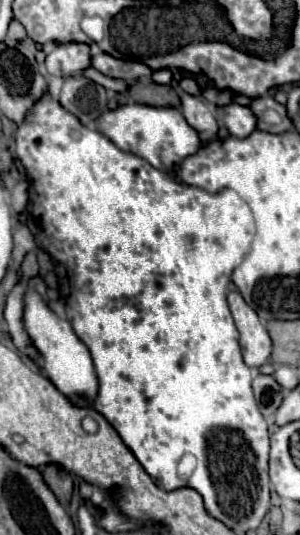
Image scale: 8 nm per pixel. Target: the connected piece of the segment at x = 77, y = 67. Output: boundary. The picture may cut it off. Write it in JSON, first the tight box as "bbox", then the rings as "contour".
{"bbox":[46,43,92,77],"contour":[[[60,43],[46,57],[48,73],[54,77],[78,75],[92,65],[90,45],[86,43]]]}

